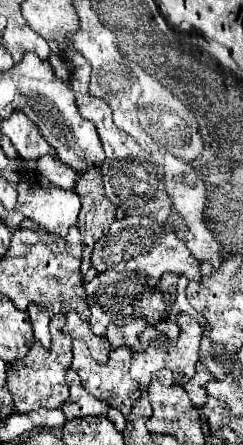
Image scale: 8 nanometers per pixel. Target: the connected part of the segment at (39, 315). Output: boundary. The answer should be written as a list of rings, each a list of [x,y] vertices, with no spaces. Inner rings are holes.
[[[38,305],[28,307],[30,313],[30,325],[34,331],[34,339],[42,343],[42,347],[50,347],[50,333],[48,333],[48,323],[50,323],[50,313],[40,309]]]

